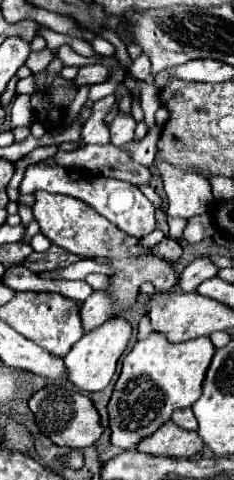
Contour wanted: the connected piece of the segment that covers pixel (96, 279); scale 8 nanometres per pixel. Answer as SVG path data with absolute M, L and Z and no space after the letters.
M89 273L85 281L87 281L95 291L104 291L107 293L111 290L109 277L103 275L103 273Z

